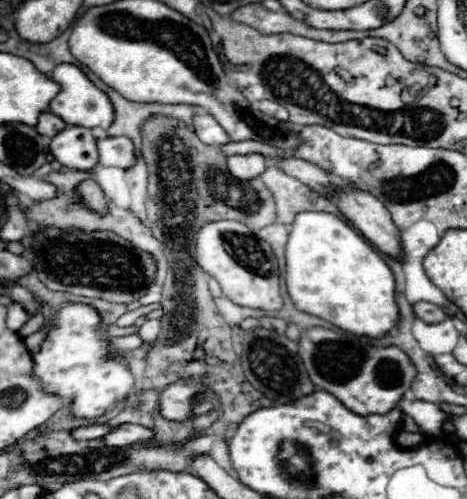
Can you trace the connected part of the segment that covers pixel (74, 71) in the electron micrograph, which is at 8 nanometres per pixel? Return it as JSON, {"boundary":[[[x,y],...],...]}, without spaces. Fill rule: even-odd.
{"boundary":[[[60,64],[54,68],[54,72],[50,76],[52,76],[52,80],[56,80],[62,86],[60,94],[50,102],[50,110],[56,116],[60,116],[70,126],[82,126],[82,128],[100,126],[104,130],[110,128],[116,114],[114,114],[114,106],[108,98],[108,94],[102,92],[76,64]]]}

